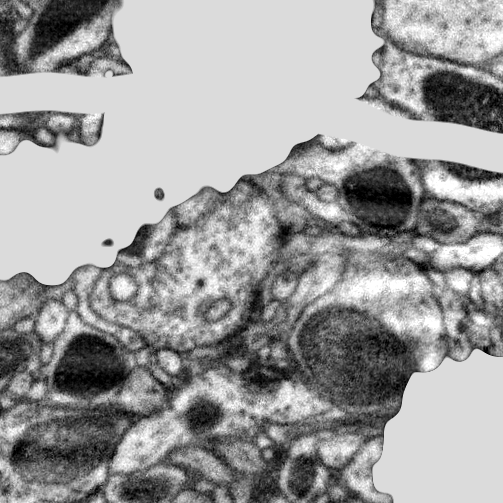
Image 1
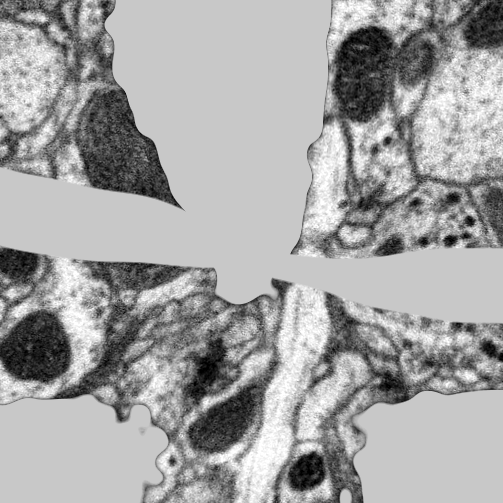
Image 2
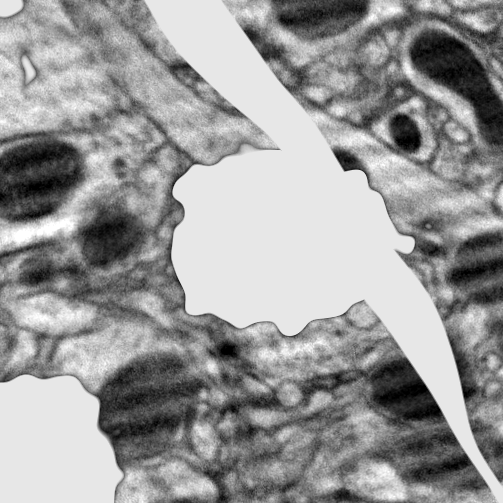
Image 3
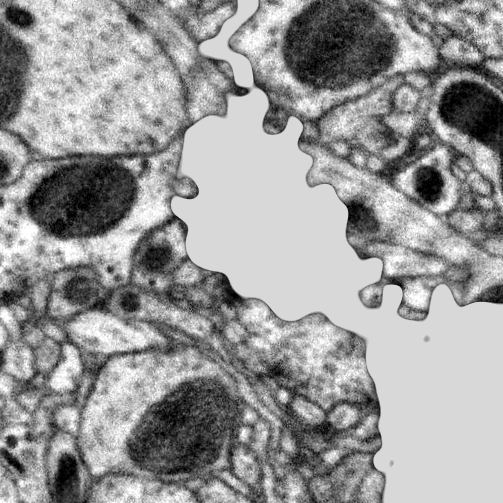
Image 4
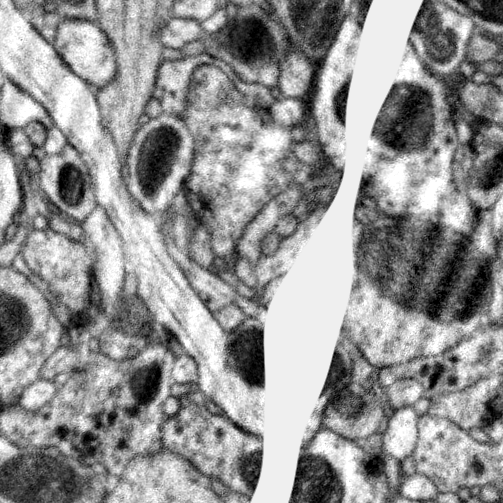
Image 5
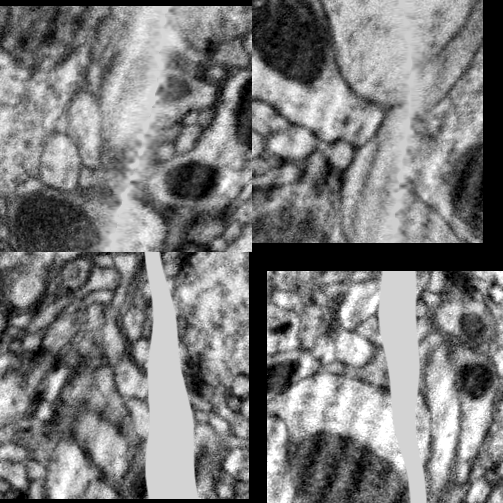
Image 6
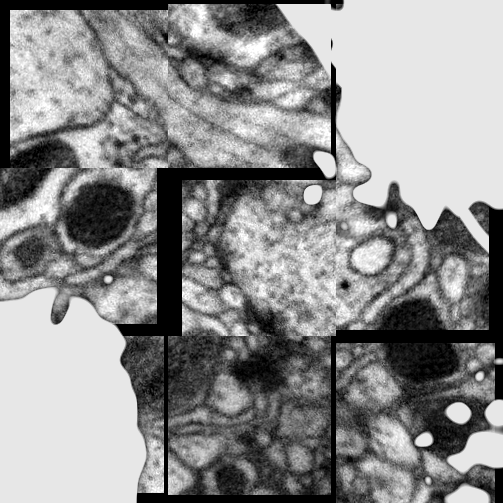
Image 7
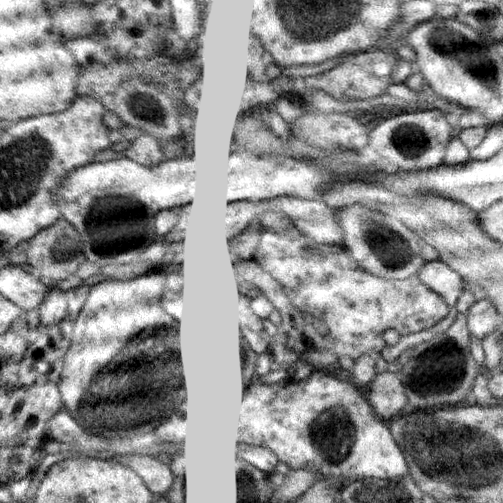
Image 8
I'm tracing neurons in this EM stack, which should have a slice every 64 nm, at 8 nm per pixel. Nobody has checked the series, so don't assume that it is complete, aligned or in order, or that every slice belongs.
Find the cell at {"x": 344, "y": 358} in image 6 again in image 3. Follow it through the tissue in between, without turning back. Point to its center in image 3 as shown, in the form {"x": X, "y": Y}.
{"x": 24, "y": 350}

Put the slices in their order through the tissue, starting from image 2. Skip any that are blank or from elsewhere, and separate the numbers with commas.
2, 5, 8, 1, 7, 3, 4, 6

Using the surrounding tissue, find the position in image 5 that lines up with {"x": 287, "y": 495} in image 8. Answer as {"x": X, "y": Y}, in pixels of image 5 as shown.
{"x": 483, "y": 130}

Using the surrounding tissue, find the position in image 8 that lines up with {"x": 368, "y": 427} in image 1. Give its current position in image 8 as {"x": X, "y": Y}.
{"x": 124, "y": 450}

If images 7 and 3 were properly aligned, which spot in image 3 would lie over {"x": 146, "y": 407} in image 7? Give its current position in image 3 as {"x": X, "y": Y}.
{"x": 125, "y": 439}

